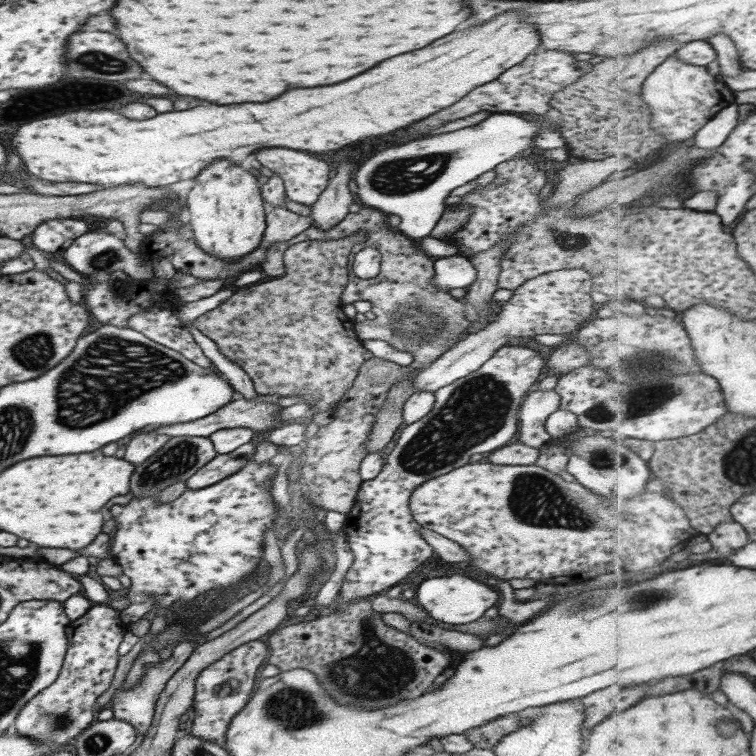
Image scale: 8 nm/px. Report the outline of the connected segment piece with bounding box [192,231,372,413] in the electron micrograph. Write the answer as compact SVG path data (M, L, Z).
M357 231L346 237L334 240L307 240L289 246L283 253L285 274L282 274L280 277L271 278L262 283L254 283L252 285L237 288L229 298L219 303L219 305L212 310L199 315L192 324L203 336L206 336L217 345L220 353L227 358L227 360L241 367L241 370L251 379L257 395L271 395L275 397L297 396L297 398L301 398L301 403L309 403L309 405L311 405L309 412L319 413L320 411L331 410L331 407L333 408L335 403L338 403L338 400L344 396L344 392L352 387L354 377L358 373L358 368L361 366L361 363L372 357L372 353L370 353L356 337L354 321L343 312L343 305L340 301L342 290L348 281L348 271L346 268L349 260L348 254L350 253L351 247L356 242L363 242L366 240L366 235L364 231Z

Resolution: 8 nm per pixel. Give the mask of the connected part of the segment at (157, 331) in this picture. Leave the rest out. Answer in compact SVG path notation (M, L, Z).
M151 307L148 311L128 318L128 327L144 334L149 340L174 350L201 368L212 368L211 361L202 353L189 334L187 326L167 309Z

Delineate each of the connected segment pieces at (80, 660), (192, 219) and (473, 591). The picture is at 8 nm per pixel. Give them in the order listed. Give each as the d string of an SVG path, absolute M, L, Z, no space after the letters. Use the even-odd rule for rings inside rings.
M95 605L65 628L67 650L55 681L32 696L15 715L13 729L17 736L31 738L39 744L65 745L73 742L89 723L95 720L95 699L109 688L117 666L118 647L126 632L117 611L105 605Z
M223 158L211 162L194 176L193 188L181 198L185 221L202 251L215 255L221 262L237 262L260 245L266 222L257 181L262 180L255 172L245 171Z
M441 576L429 578L419 583L414 591L412 600L427 616L450 625L463 625L479 620L485 611L497 606L499 594L496 588L487 586L479 581L469 580L469 577Z

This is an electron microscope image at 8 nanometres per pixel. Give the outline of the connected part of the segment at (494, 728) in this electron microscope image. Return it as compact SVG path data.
M494 718L487 724L473 727L472 729L462 732L462 736L469 741L471 747L477 749L492 749L495 744L507 736L510 732L517 730L519 727L517 718Z

